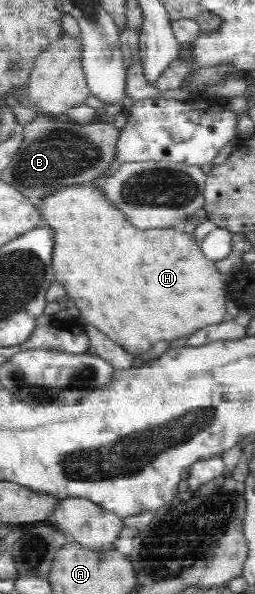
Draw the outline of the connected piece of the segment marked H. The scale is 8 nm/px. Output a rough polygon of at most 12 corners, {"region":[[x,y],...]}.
{"region":[[90,184],[35,201],[54,280],[126,352],[227,320],[215,261]]}

